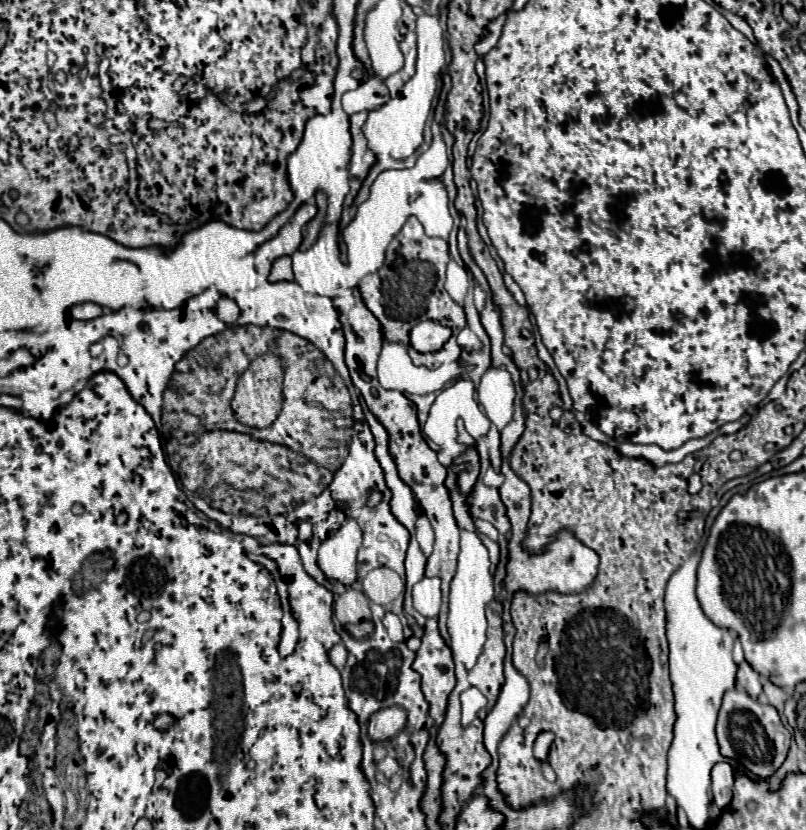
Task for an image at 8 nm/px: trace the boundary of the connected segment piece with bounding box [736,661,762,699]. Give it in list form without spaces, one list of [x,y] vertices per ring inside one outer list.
[[[744,661],[738,665],[738,675],[736,675],[736,681],[742,689],[746,689],[754,699],[762,693],[762,685],[760,685],[760,679],[758,679],[758,673]]]

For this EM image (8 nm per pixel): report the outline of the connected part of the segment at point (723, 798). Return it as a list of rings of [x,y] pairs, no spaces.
[[[720,761],[712,767],[712,793],[714,793],[714,803],[724,809],[732,801],[732,785],[734,785],[734,769],[730,763]]]

